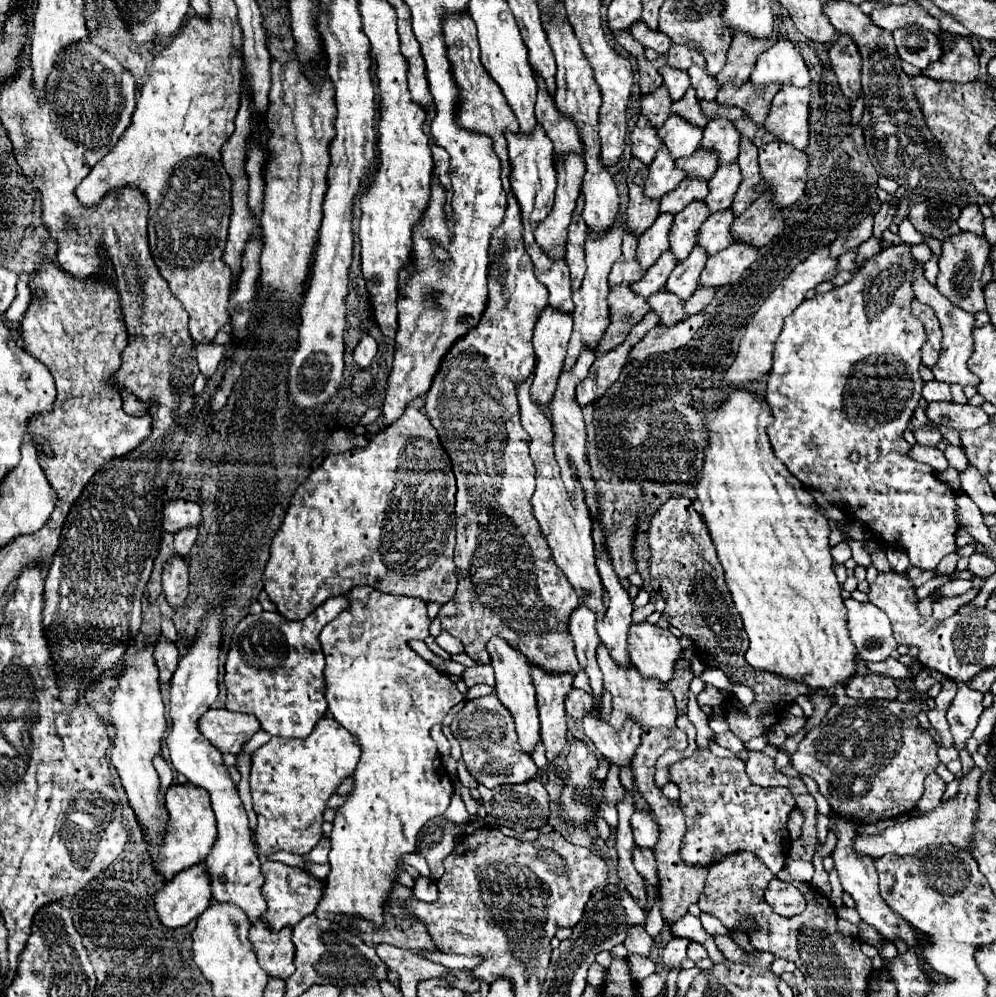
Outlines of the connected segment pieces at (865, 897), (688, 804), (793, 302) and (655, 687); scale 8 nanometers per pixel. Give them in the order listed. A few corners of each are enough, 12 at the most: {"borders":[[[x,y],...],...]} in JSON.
{"borders":[[[839,819],[833,861],[863,923],[887,941],[905,941],[927,969],[927,937],[879,895],[871,857],[851,849],[855,825]],[[697,749],[671,765],[681,857],[753,851],[777,875],[789,853],[787,787]],[[829,243],[801,261],[767,297],[723,381],[745,385],[771,369],[783,319],[839,259]],[[603,645],[597,661],[613,695],[609,723],[677,727],[671,691],[619,667]]]}

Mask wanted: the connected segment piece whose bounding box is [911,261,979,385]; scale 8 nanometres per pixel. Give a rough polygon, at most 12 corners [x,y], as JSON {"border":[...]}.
{"border":[[915,261],[915,299],[943,331],[937,381],[977,385],[967,369],[975,315],[951,305]]}

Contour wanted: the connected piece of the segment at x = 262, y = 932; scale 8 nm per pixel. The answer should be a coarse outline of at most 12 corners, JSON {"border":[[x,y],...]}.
{"border":[[251,927],[259,965],[271,977],[295,971],[291,927]]}

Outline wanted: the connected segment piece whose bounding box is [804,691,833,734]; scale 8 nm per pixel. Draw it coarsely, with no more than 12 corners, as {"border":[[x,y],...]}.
{"border":[[824,691],[809,695],[814,713],[804,725],[805,734],[819,725],[833,702]]}

